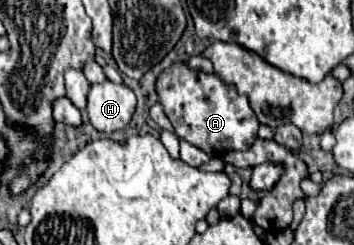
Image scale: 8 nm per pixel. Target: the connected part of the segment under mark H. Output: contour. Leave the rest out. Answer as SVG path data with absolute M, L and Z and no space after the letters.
M93 84L89 92L87 114L95 130L111 134L129 126L135 112L135 94L125 84Z

